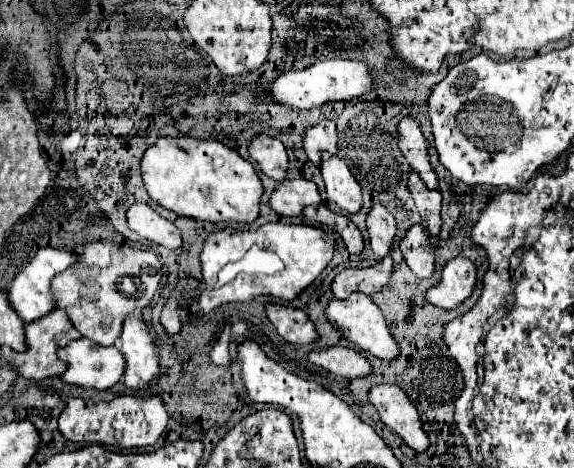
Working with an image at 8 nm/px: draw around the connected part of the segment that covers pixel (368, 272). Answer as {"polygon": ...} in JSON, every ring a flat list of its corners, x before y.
{"polygon":[[386,257,382,263,376,263,368,269,344,269,336,275,332,283,332,293,336,299,348,299,352,293,360,291,364,295,380,293,392,275,392,257]]}

